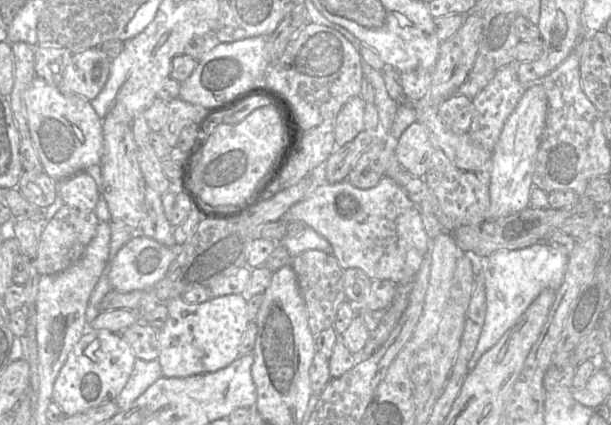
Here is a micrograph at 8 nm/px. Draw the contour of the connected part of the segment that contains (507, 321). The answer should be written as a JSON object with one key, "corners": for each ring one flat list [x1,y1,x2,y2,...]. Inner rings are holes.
{"corners":[[538,242,519,250,499,250,492,253,487,258,480,258,476,260,477,272,478,266,481,267,481,273,484,276,487,307,485,321,477,346,467,365,469,372,475,368,481,356,492,348,506,333,506,331,515,325,517,320,544,289,550,288,555,291,559,289,566,272,568,256,561,253,559,250,545,245,543,242]]}

